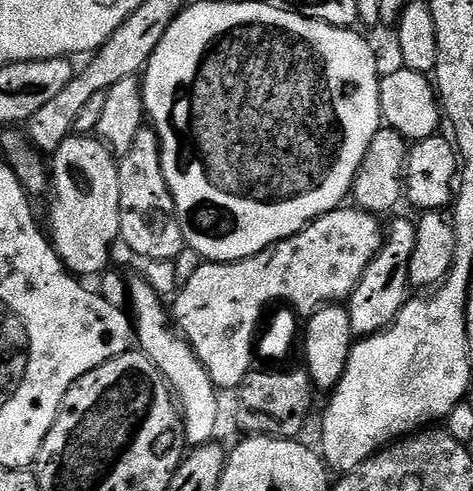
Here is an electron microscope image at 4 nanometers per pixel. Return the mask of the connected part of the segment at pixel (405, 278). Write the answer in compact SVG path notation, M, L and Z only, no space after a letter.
M395 220L385 228L381 250L369 262L365 274L361 274L361 282L353 290L345 307L351 319L351 331L356 337L375 336L388 328L403 309L409 299L407 288L411 284L409 278L409 262L415 249L415 224L407 220Z

